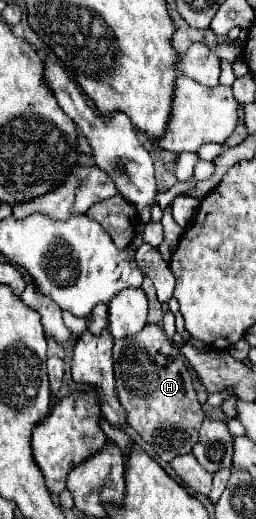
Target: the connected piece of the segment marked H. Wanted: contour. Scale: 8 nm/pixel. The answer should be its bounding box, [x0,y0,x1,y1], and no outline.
[114,324,204,462]

